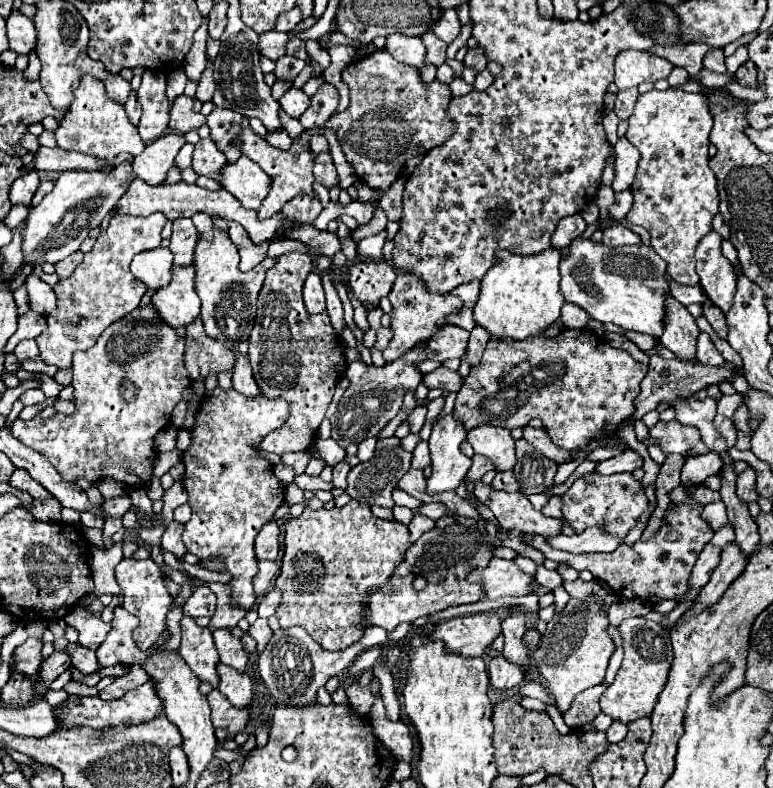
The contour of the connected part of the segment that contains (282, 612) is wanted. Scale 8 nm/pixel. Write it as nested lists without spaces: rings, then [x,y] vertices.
[[[351,500],[343,508],[333,510],[311,510],[305,508],[299,518],[291,518],[285,524],[285,548],[281,560],[281,574],[275,582],[275,588],[281,590],[281,604],[275,612],[281,628],[301,626],[313,636],[325,650],[339,652],[347,646],[357,644],[367,626],[363,620],[369,614],[367,598],[369,590],[385,586],[397,566],[405,562],[405,550],[411,546],[409,530],[397,520],[381,520],[371,514],[371,506]]]

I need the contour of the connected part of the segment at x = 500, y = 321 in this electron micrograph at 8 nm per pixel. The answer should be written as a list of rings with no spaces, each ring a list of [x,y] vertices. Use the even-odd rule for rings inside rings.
[[[499,250],[499,262],[487,270],[481,280],[481,294],[473,308],[475,324],[483,326],[495,338],[525,340],[543,334],[561,314],[565,298],[559,290],[559,250],[545,250],[533,256],[519,256]]]

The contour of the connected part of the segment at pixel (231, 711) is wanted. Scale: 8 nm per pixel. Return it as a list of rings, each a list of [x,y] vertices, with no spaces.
[[[221,692],[209,694],[209,706],[211,706],[211,722],[215,728],[225,728],[231,736],[235,736],[245,728],[249,712],[235,710]]]

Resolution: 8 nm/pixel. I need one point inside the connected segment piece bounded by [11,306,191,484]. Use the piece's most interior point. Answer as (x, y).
(124, 388)

